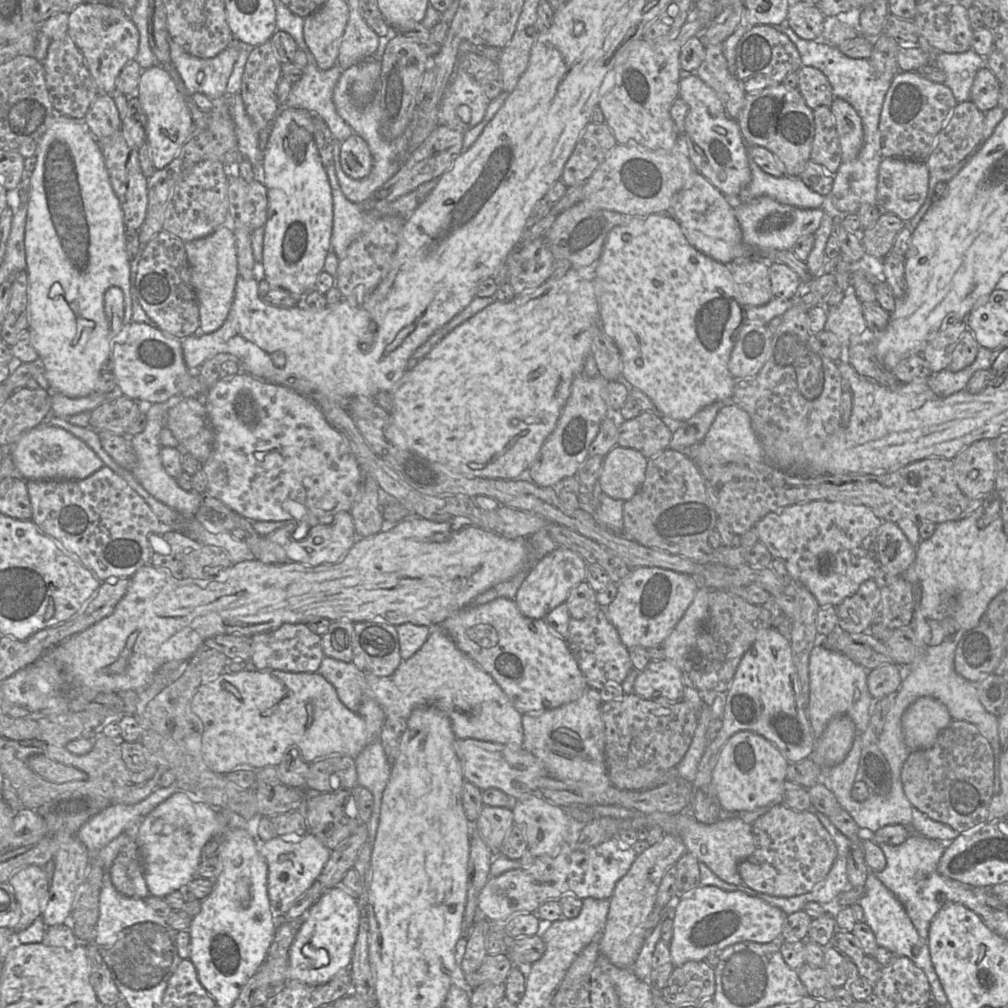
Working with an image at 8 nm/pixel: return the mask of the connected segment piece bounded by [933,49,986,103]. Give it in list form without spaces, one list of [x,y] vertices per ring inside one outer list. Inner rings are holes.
[[[973,49],[963,53],[936,52],[936,64],[945,73],[948,86],[958,103],[970,99],[971,87],[979,69],[986,66],[986,59]]]

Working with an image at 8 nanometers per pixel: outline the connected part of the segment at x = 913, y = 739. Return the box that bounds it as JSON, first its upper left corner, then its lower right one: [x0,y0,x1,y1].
[902,696,952,752]

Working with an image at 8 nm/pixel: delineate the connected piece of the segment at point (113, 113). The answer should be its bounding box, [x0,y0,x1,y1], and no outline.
[83,93,121,139]

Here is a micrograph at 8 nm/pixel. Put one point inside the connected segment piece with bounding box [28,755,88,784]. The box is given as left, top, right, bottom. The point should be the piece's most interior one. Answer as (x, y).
(50, 770)

